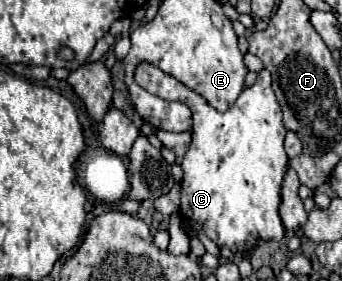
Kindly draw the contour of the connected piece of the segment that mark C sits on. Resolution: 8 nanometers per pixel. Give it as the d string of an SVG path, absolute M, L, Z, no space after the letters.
M151 63L137 67L135 81L163 99L181 99L193 111L193 139L181 163L185 173L181 181L181 217L199 221L205 235L217 247L229 247L233 253L237 249L251 249L257 237L279 241L285 235L277 209L281 179L287 169L287 153L283 149L287 131L271 89L271 73L263 69L255 85L245 87L225 113L209 107L197 93L181 89L179 81Z

